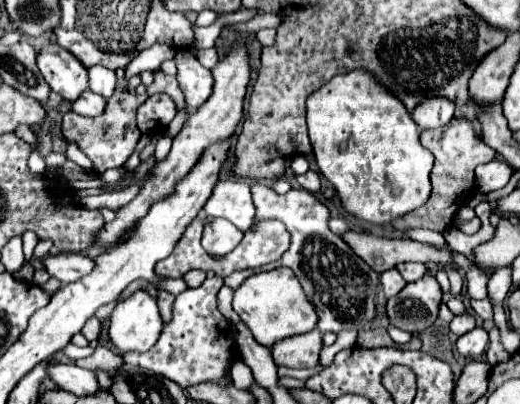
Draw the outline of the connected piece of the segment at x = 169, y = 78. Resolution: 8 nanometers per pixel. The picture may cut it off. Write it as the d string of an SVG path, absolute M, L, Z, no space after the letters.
M155 71L155 81L149 87L149 93L167 93L167 95L171 95L171 99L175 102L177 111L185 109L185 101L183 101L179 83L173 75L165 75L163 71Z

